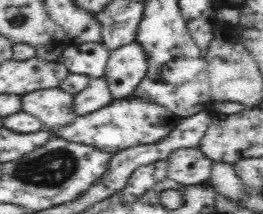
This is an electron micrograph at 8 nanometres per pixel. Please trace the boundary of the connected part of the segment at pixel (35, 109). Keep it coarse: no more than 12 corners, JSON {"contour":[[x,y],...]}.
{"contour":[[60,90],[22,96],[22,110],[44,126],[76,120],[74,96]]}

